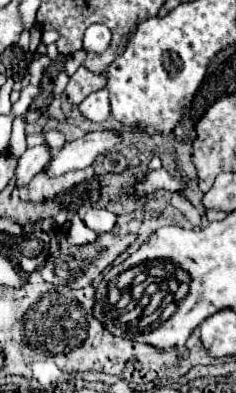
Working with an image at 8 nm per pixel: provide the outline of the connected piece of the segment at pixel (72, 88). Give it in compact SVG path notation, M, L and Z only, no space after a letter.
M84 65L78 67L78 71L70 77L64 95L72 101L72 103L82 103L90 93L96 93L98 89L106 87L106 71L104 73L90 73Z

